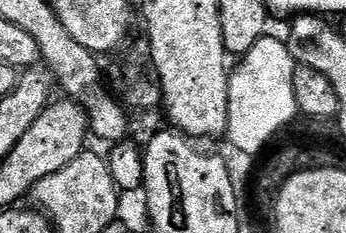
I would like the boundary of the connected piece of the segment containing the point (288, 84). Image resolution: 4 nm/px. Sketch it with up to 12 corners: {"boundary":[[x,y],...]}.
{"boundary":[[269,34],[231,69],[229,140],[260,152],[292,119],[294,70]]}

